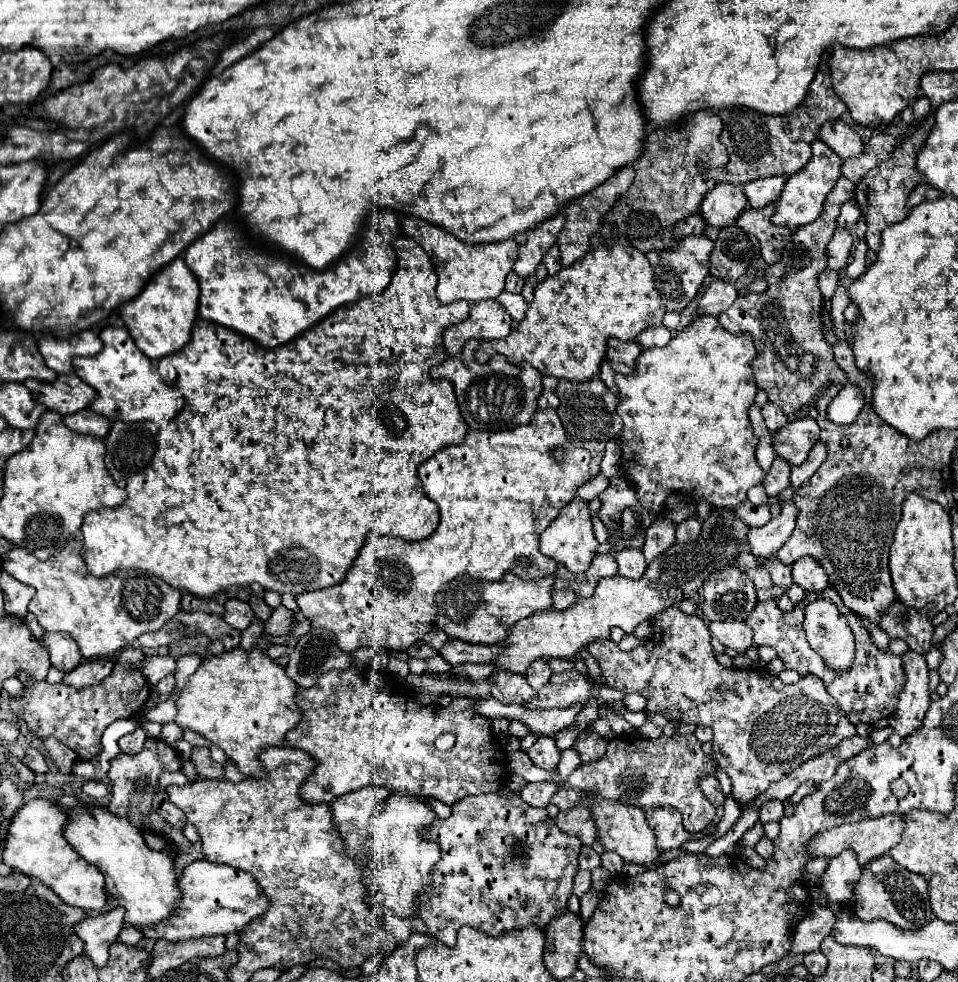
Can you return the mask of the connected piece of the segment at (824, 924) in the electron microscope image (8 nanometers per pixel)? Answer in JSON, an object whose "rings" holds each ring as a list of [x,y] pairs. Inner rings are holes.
{"rings":[[[812,905],[806,911],[806,917],[796,927],[796,933],[792,939],[792,949],[788,951],[788,955],[818,951],[822,939],[826,935],[830,935],[834,923],[836,923],[836,917],[832,915],[830,909],[824,909],[820,905]]]}

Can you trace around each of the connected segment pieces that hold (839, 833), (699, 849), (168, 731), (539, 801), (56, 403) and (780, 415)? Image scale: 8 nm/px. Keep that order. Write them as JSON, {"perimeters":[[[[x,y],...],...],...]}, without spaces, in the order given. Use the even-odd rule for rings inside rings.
{"perimeters":[[[[898,815],[864,819],[860,823],[848,823],[848,825],[832,827],[824,833],[818,833],[816,837],[812,837],[812,841],[808,841],[806,851],[812,859],[818,859],[818,857],[836,857],[836,855],[840,855],[840,851],[852,849],[858,857],[858,863],[866,865],[868,861],[872,861],[872,857],[880,857],[880,855],[888,853],[892,849],[892,845],[896,845],[900,841],[902,831],[904,831],[904,817],[898,817]]],[[[708,835],[708,837],[702,837],[702,839],[686,841],[680,849],[682,849],[684,853],[704,853],[712,841],[714,841],[714,839],[712,839],[712,835]]],[[[164,723],[160,739],[166,741],[168,745],[174,745],[178,739],[182,739],[182,729],[176,723]]],[[[526,783],[526,787],[522,787],[518,791],[518,795],[530,805],[546,809],[550,799],[552,799],[552,793],[556,793],[558,787],[562,787],[562,785],[554,785],[554,783]]],[[[76,373],[70,375],[58,375],[56,381],[44,383],[36,379],[24,381],[24,385],[30,389],[32,397],[40,401],[46,409],[56,411],[60,415],[70,415],[76,411],[82,411],[88,407],[88,403],[96,397],[96,391],[80,381]]],[[[770,401],[762,407],[762,415],[764,415],[764,421],[766,421],[766,427],[770,429],[770,433],[776,433],[776,429],[780,429],[782,425],[788,423],[784,411],[778,407],[778,405],[772,405]]]]}

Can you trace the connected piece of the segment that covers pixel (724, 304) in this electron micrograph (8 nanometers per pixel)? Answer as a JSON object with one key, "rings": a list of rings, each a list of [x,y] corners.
{"rings":[[[712,281],[708,285],[708,289],[704,291],[702,299],[698,301],[698,309],[696,313],[698,315],[712,315],[712,317],[718,317],[724,309],[728,309],[738,297],[738,291],[732,283],[728,281]]]}

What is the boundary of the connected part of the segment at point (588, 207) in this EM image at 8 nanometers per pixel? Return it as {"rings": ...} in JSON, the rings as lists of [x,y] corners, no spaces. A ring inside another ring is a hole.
{"rings":[[[628,165],[624,169],[620,169],[618,173],[614,173],[608,181],[604,181],[602,185],[598,185],[596,189],[588,191],[586,195],[574,199],[568,203],[568,207],[564,207],[564,217],[566,217],[566,223],[564,227],[560,229],[558,233],[558,247],[560,247],[560,257],[562,257],[562,265],[568,267],[572,265],[574,261],[578,261],[580,257],[584,257],[590,249],[590,235],[594,235],[598,229],[600,229],[600,219],[610,211],[610,207],[614,205],[616,197],[620,197],[622,193],[628,191],[630,183],[634,179],[634,169]]]}

